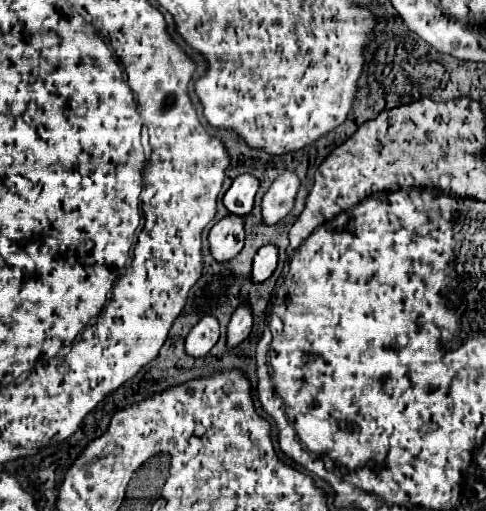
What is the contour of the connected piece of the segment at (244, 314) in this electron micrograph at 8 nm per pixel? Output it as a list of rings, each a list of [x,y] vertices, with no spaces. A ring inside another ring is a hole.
[[[248,301],[240,303],[228,323],[228,347],[244,341],[252,331],[252,307]]]

